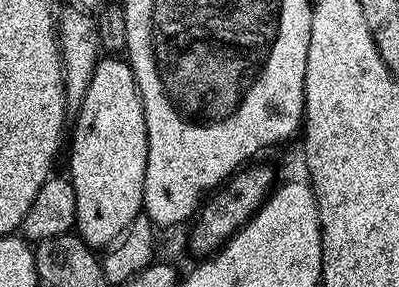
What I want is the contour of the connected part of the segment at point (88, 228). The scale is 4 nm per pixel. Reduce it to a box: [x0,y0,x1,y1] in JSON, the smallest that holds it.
[69,55,147,247]

